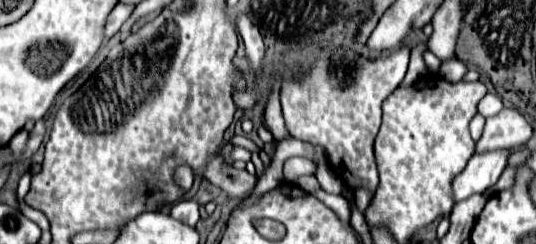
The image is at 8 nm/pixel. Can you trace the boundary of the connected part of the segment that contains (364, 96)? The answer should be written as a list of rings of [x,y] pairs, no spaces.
[[[337,48],[323,50],[315,68],[303,82],[283,82],[281,106],[283,118],[293,138],[321,144],[327,148],[329,164],[343,182],[353,188],[365,186],[375,190],[379,184],[379,170],[373,154],[373,140],[381,124],[383,100],[401,84],[409,66],[409,48],[395,50],[387,58],[373,62],[359,58],[353,50]]]

